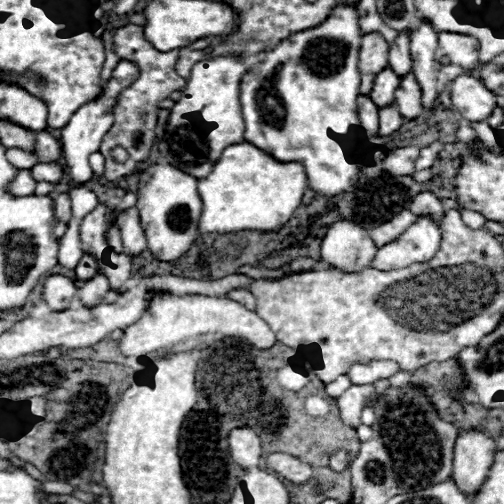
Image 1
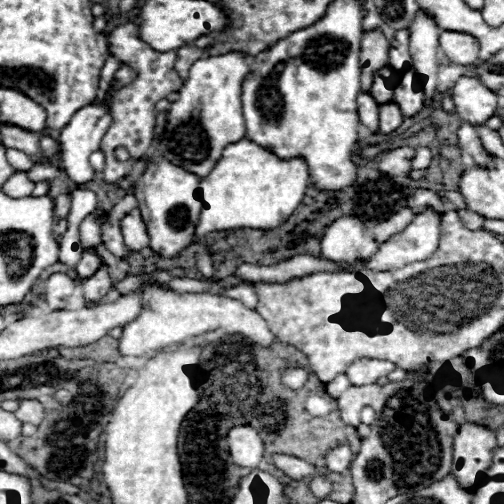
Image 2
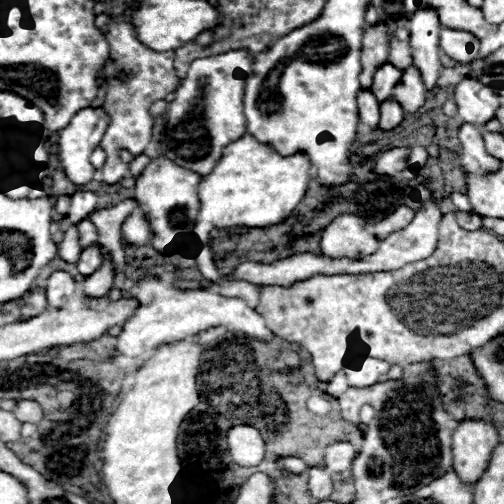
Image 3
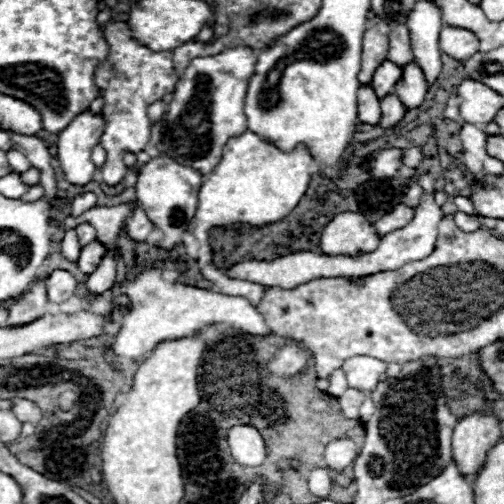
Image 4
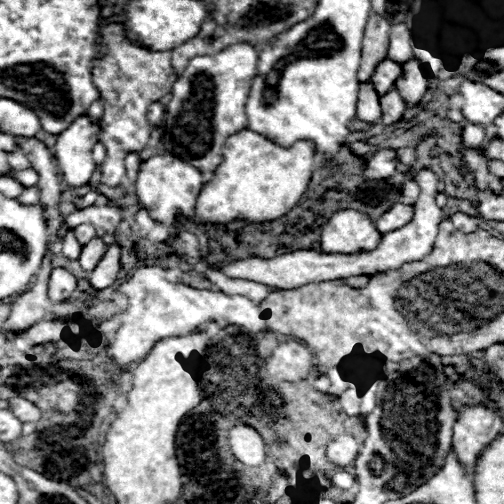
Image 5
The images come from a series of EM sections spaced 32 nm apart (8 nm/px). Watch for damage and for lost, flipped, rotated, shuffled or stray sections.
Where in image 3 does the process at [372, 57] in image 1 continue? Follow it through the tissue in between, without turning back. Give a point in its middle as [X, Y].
[375, 43]

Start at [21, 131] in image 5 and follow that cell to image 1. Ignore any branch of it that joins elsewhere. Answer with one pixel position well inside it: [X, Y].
[10, 102]

